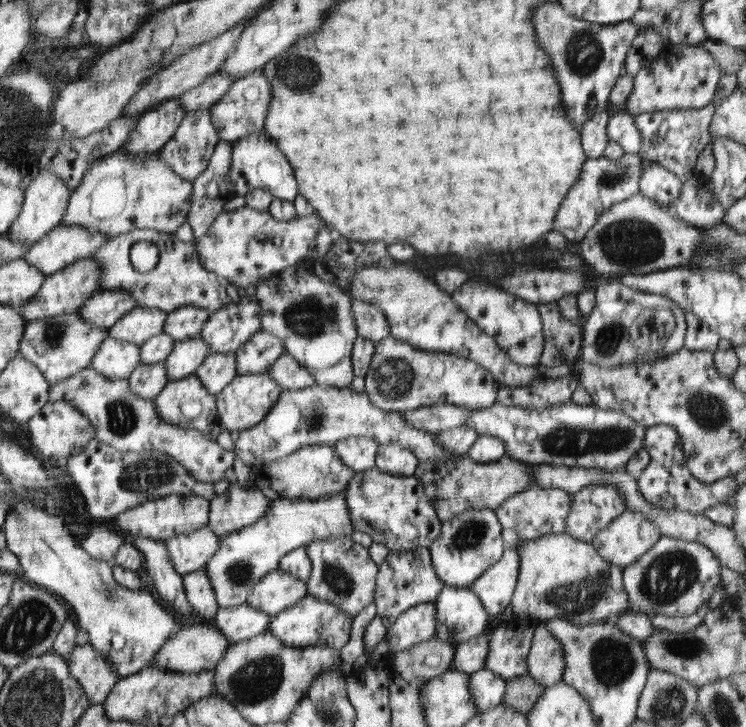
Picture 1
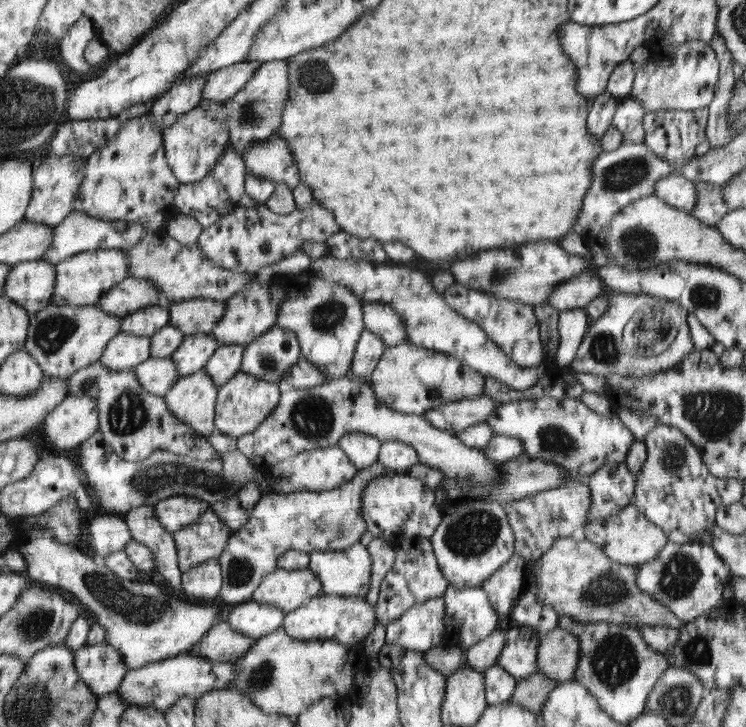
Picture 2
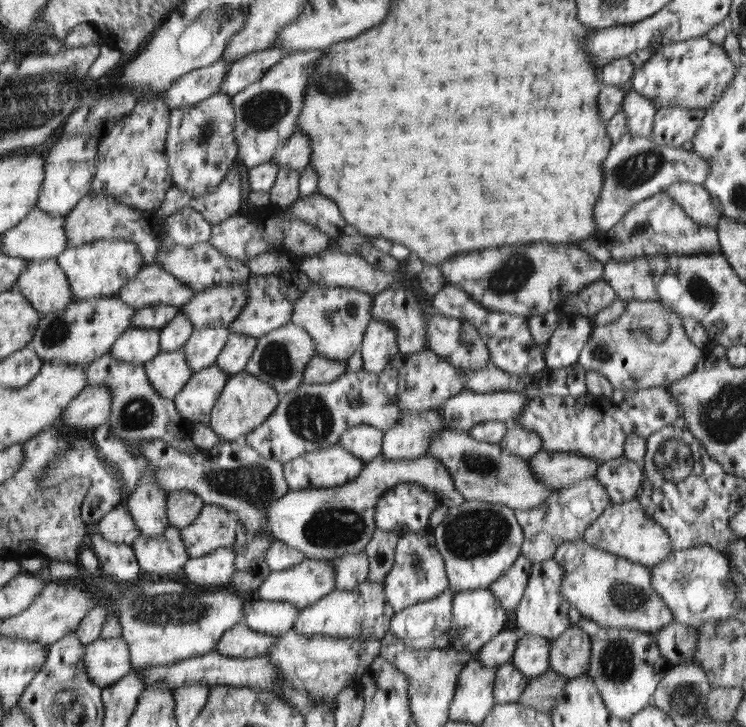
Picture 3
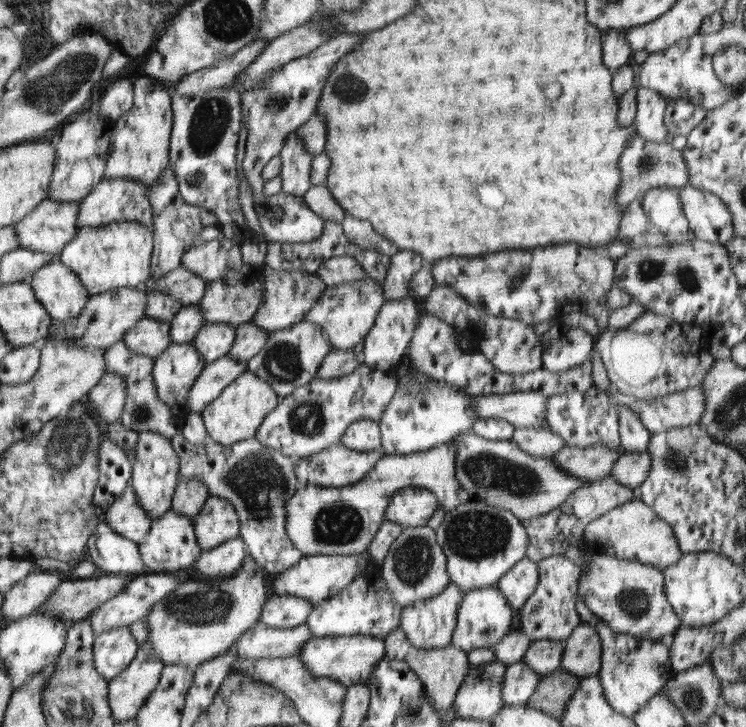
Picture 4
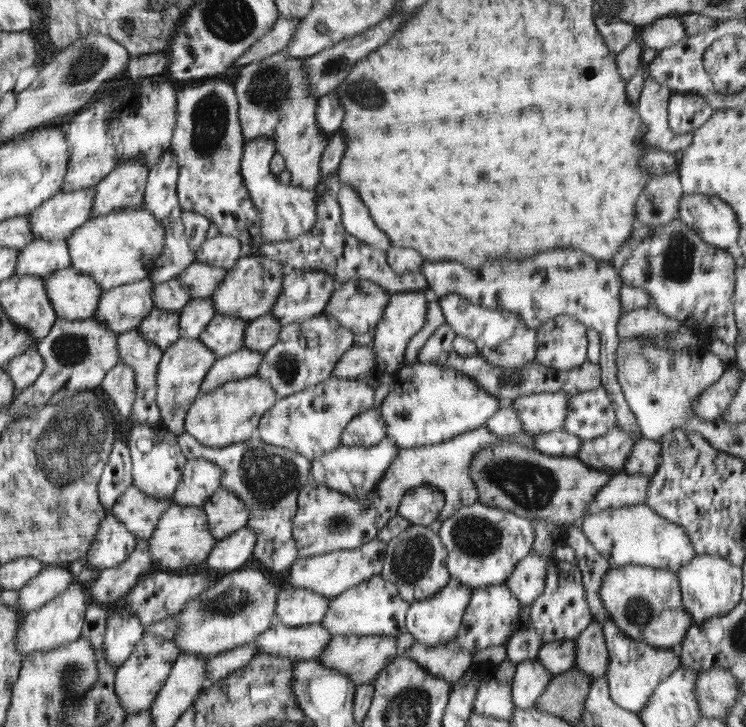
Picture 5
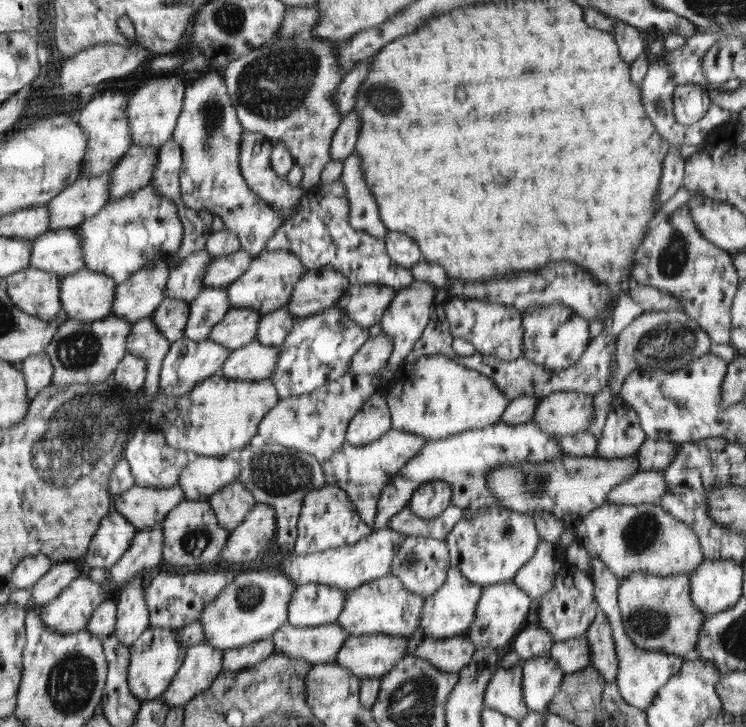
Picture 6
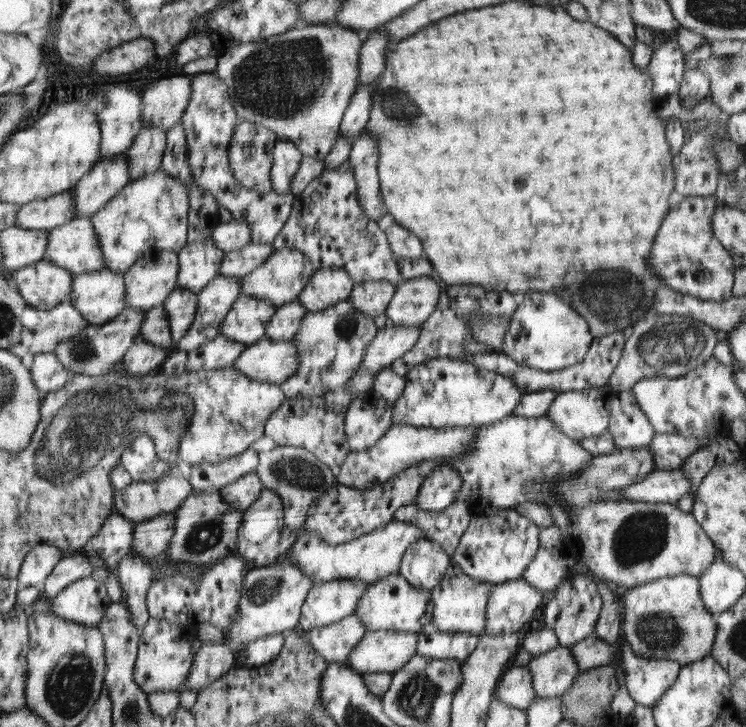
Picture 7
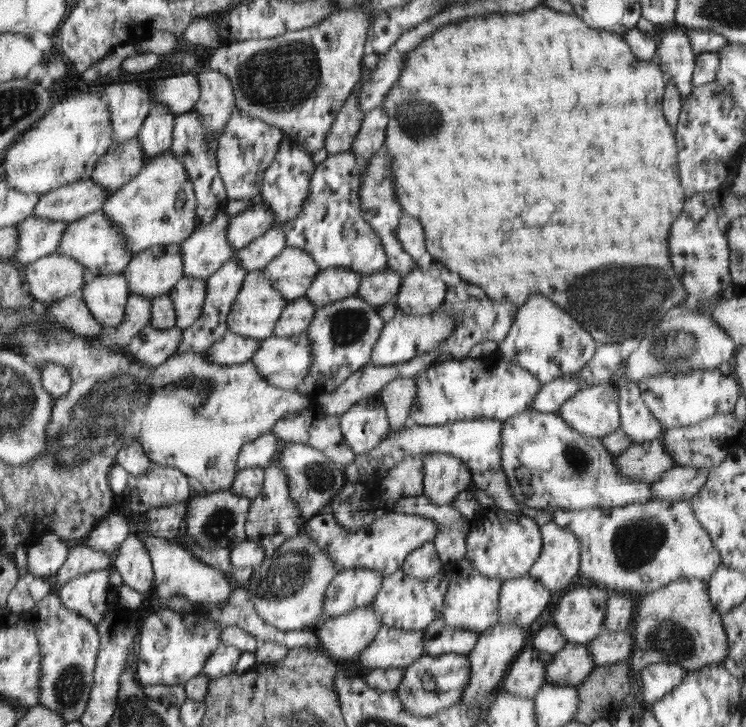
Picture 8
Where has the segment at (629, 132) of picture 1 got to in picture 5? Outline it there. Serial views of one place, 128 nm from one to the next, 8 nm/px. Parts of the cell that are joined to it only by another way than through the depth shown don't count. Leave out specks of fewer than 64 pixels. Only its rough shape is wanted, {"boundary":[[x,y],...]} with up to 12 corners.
{"boundary":[[650,77],[637,109],[644,142],[666,152],[688,148],[693,131],[669,125],[671,88]]}

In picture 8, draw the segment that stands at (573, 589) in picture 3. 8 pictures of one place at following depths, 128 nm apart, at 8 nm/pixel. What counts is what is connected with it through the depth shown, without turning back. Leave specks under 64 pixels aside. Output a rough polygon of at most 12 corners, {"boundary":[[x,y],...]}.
{"boundary":[[707,582],[637,594],[633,679],[658,662],[687,672],[728,657]]}

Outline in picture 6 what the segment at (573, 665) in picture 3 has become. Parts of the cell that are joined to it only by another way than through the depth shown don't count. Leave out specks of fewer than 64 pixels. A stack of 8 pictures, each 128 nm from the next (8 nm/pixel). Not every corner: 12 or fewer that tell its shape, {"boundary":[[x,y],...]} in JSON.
{"boundary":[[599,608],[585,637],[590,667],[615,681],[618,660],[608,617]]}

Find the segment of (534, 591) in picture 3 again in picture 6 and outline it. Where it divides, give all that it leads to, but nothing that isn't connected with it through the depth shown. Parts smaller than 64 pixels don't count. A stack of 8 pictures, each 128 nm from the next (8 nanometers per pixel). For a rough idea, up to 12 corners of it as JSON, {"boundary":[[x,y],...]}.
{"boundary":[[566,565],[534,624],[554,642],[585,636],[599,609],[594,581]]}

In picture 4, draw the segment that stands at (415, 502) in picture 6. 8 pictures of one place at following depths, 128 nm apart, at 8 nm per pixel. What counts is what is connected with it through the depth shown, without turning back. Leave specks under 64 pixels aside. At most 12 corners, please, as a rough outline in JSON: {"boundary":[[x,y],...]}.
{"boundary":[[427,488],[401,489],[389,501],[386,520],[423,527],[438,510]]}

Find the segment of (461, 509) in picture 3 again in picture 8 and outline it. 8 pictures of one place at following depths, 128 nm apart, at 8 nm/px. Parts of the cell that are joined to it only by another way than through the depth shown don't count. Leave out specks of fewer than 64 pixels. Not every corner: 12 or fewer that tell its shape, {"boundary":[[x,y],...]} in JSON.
{"boundary":[[512,511],[470,521],[467,556],[501,581],[528,576],[541,527]]}

